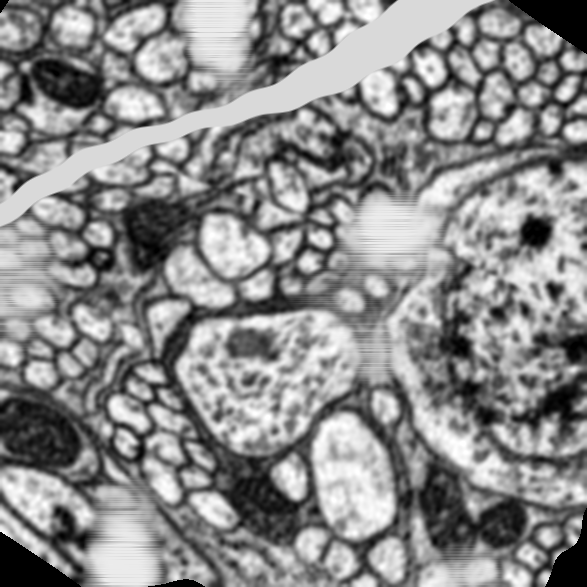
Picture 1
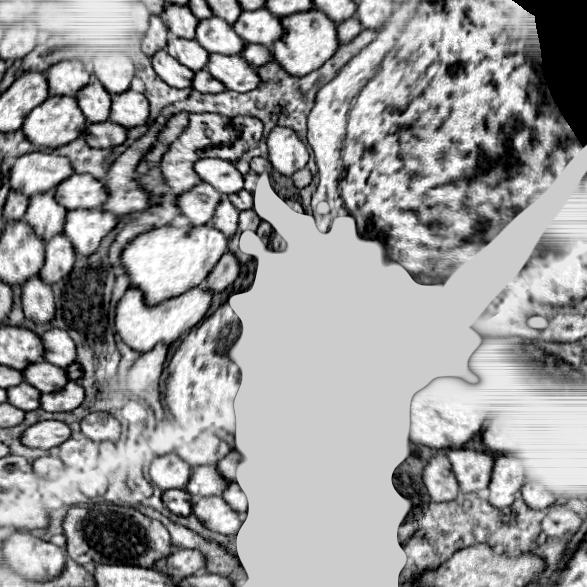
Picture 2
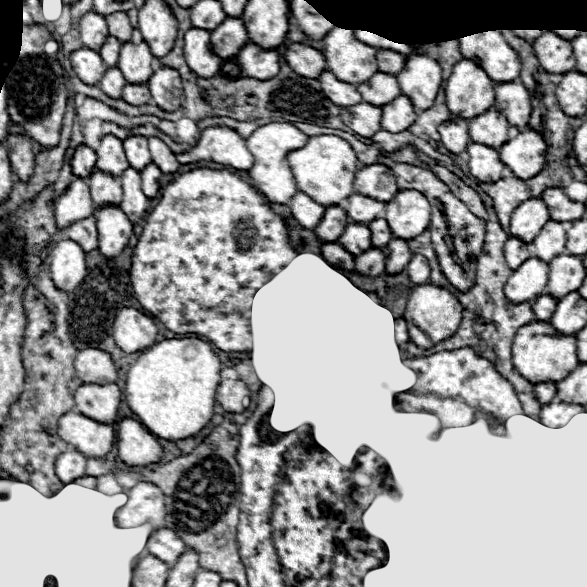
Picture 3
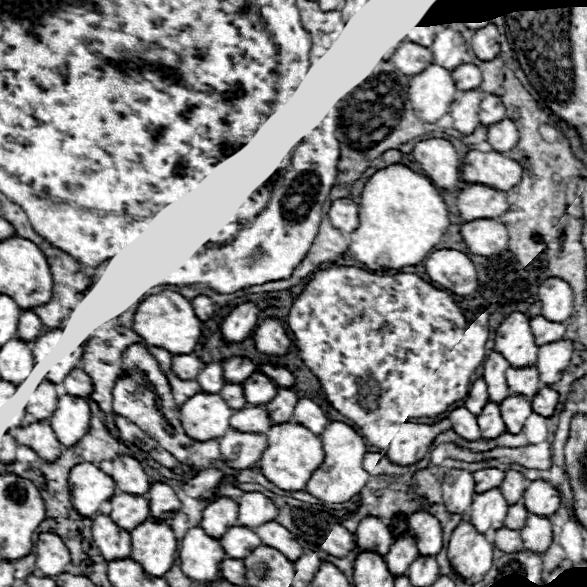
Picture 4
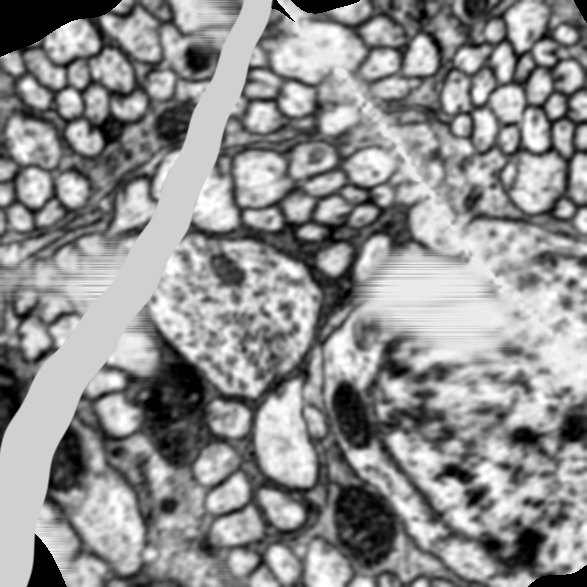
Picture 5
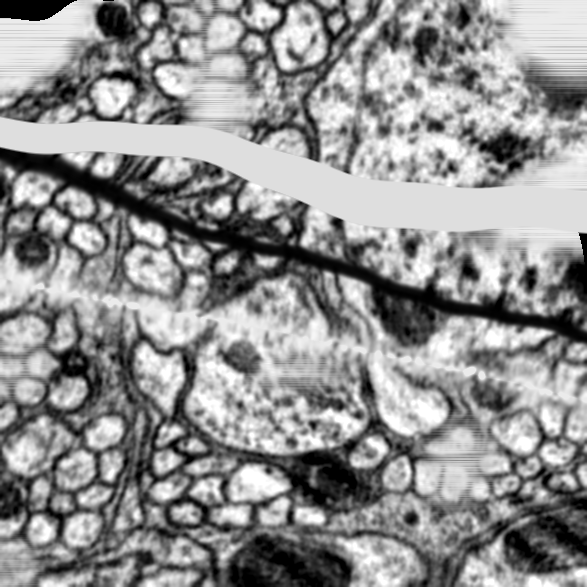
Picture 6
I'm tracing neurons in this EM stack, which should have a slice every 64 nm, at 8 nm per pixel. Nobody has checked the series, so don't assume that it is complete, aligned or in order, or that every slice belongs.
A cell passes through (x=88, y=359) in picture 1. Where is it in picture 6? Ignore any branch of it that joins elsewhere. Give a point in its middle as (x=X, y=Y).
(x=113, y=462)

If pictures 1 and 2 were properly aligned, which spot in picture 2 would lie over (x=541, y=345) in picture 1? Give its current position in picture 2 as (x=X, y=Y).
(x=470, y=180)

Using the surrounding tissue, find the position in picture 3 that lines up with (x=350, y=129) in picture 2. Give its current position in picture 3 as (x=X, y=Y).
(x=440, y=404)

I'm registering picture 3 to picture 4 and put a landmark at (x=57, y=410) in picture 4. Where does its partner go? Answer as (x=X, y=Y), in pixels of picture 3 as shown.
(x=539, y=226)

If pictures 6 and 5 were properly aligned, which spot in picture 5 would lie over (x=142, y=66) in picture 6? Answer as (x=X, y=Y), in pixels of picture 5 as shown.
(x=453, y=54)

